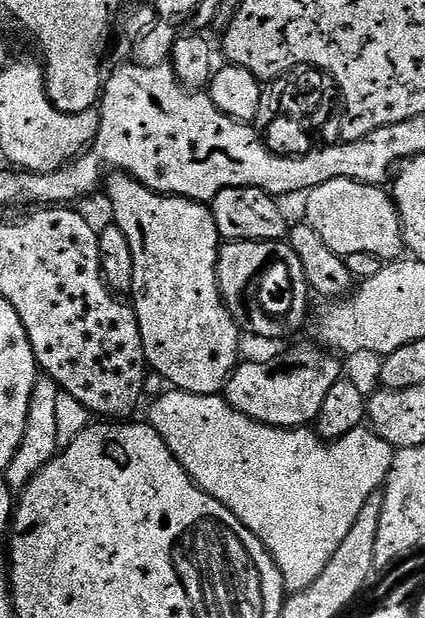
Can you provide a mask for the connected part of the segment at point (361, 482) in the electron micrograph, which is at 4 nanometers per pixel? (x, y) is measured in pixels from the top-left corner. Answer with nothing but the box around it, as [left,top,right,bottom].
[147,391,395,594]

